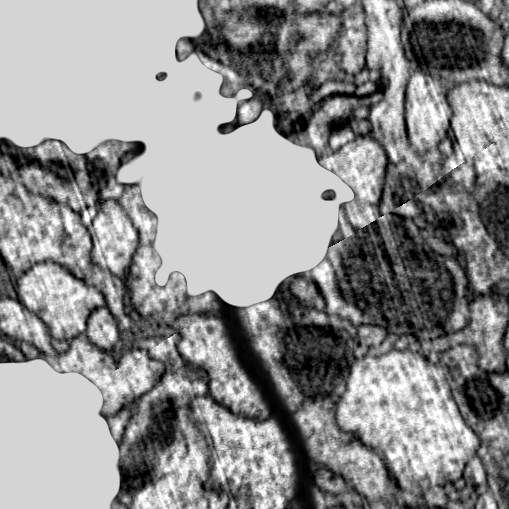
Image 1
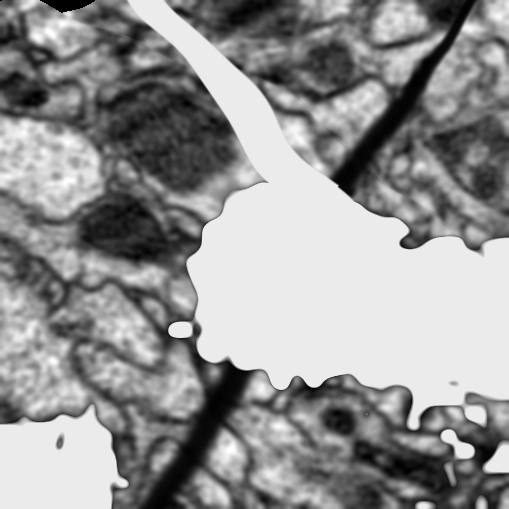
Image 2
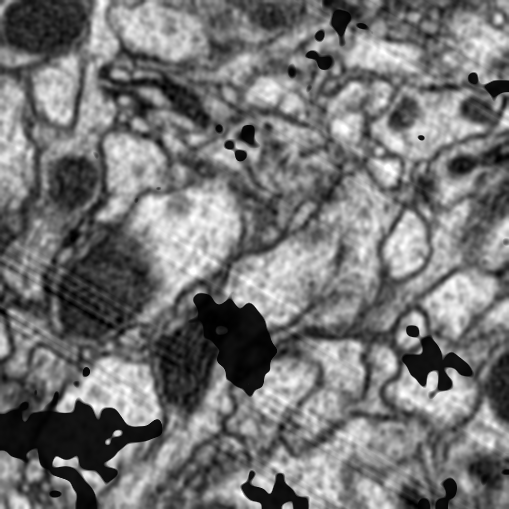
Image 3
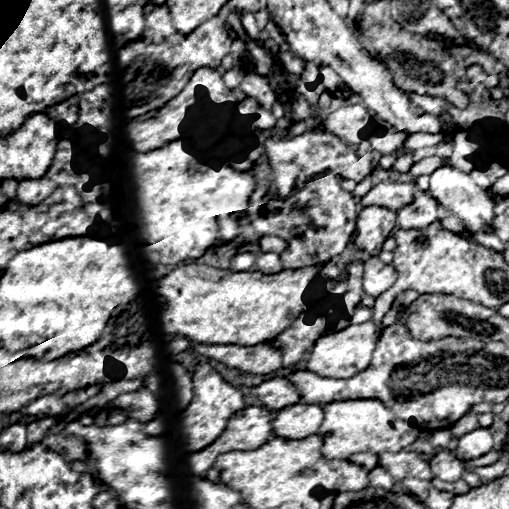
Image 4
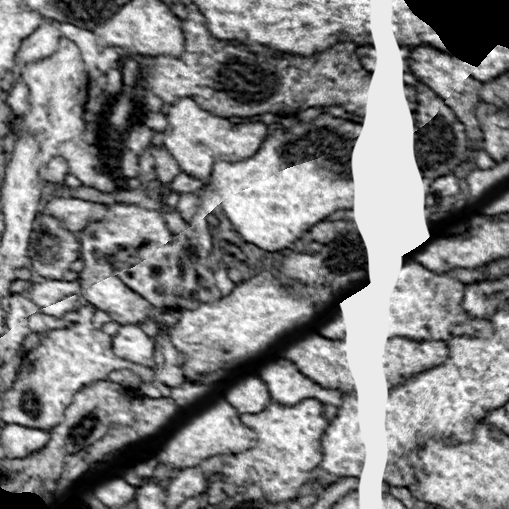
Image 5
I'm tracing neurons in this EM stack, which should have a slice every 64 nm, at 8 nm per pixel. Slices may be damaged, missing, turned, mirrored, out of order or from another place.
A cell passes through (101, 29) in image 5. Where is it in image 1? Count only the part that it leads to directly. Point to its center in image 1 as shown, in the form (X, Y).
(428, 117)

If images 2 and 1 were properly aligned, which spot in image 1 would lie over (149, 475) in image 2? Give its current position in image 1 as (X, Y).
(130, 396)

